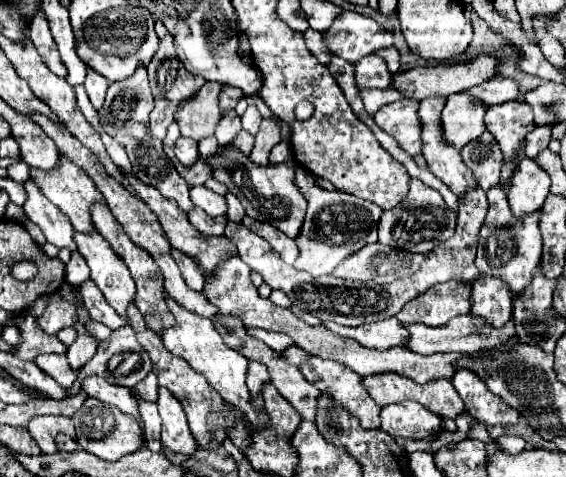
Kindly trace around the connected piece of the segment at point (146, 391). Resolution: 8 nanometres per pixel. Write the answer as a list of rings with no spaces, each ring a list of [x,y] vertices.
[[[149,372],[141,384],[135,386],[139,396],[143,396],[143,400],[151,400],[151,402],[157,402],[157,394],[159,394],[159,384],[157,384],[157,378],[153,376],[153,372]]]

